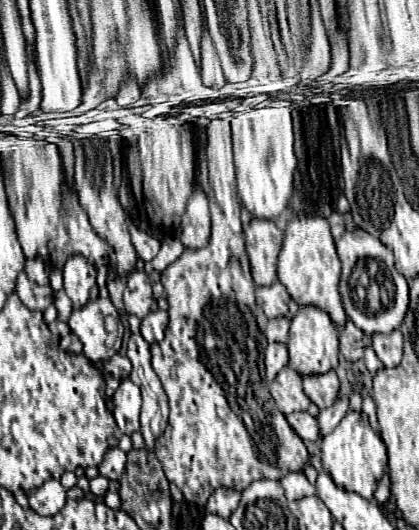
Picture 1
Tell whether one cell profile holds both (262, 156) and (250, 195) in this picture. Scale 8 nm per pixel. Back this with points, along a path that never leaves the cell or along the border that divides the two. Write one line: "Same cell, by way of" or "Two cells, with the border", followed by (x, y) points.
Same cell, by way of (256, 177)

